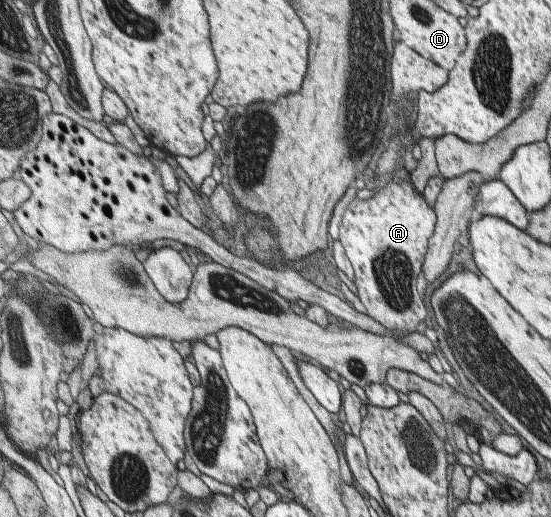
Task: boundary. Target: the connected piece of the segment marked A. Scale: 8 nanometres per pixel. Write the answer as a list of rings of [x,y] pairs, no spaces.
[[[409,179],[403,183],[388,181],[366,200],[354,197],[342,215],[339,240],[354,268],[354,284],[367,308],[366,314],[387,329],[413,333],[417,332],[415,328],[421,322],[426,323],[429,316],[417,280],[423,272],[423,262],[429,253],[429,242],[434,236],[438,216]]]

